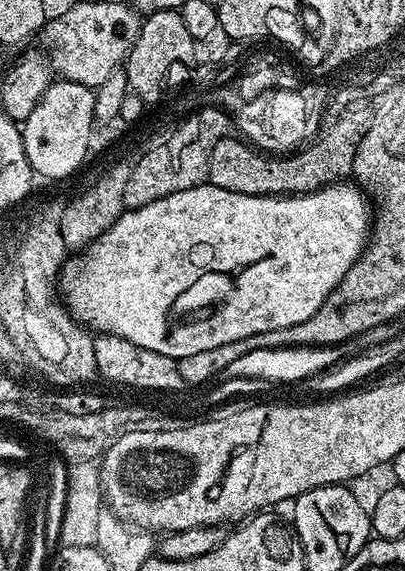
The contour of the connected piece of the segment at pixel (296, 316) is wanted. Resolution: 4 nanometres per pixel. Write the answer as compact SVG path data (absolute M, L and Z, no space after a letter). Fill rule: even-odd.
M213 182L192 186L192 190L168 194L168 198L156 198L156 202L148 202L148 206L123 210L113 226L104 230L104 234L96 237L81 254L75 255L78 256L75 260L66 260L61 268L60 288L62 292L66 291L65 303L69 313L91 333L119 336L132 342L132 346L155 351L172 360L183 360L188 358L188 354L200 354L200 350L216 350L216 346L224 346L228 342L296 326L297 323L306 322L326 306L338 284L348 274L349 268L361 257L370 239L372 212L371 209L366 209L365 199L367 197L363 189L354 182L328 184L316 192L280 196L240 194L233 187Z

